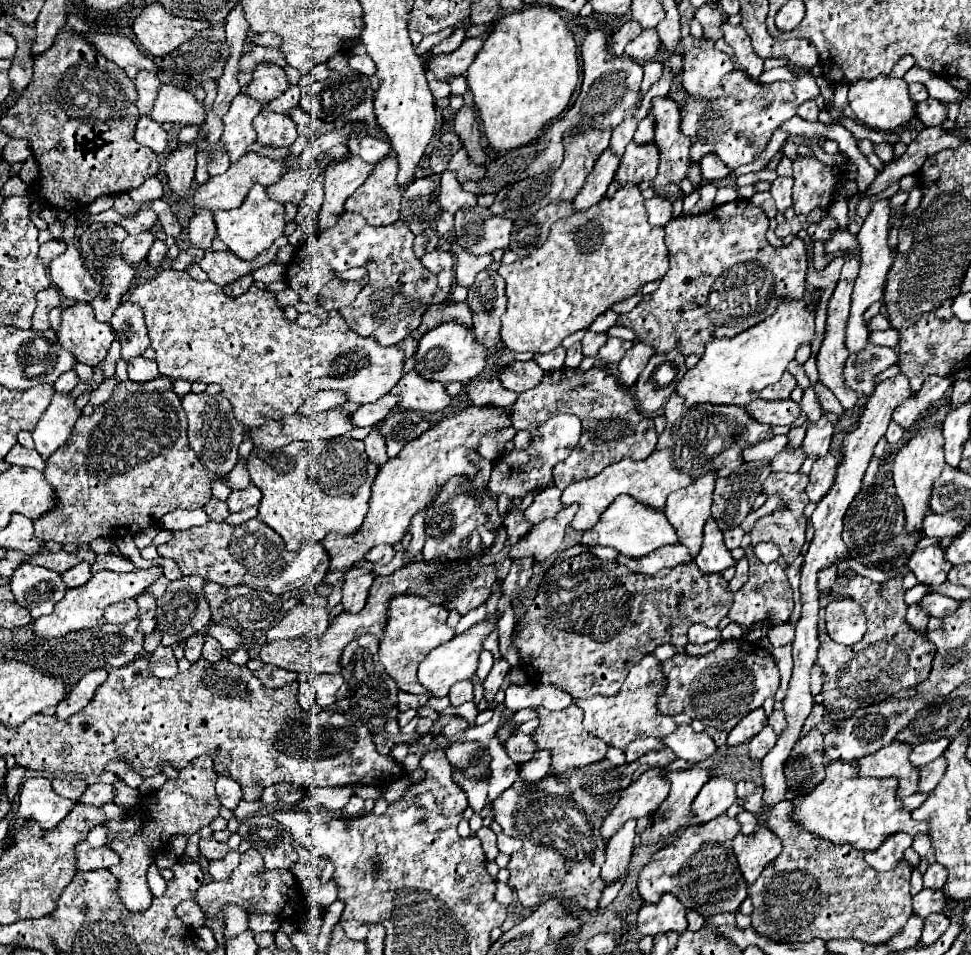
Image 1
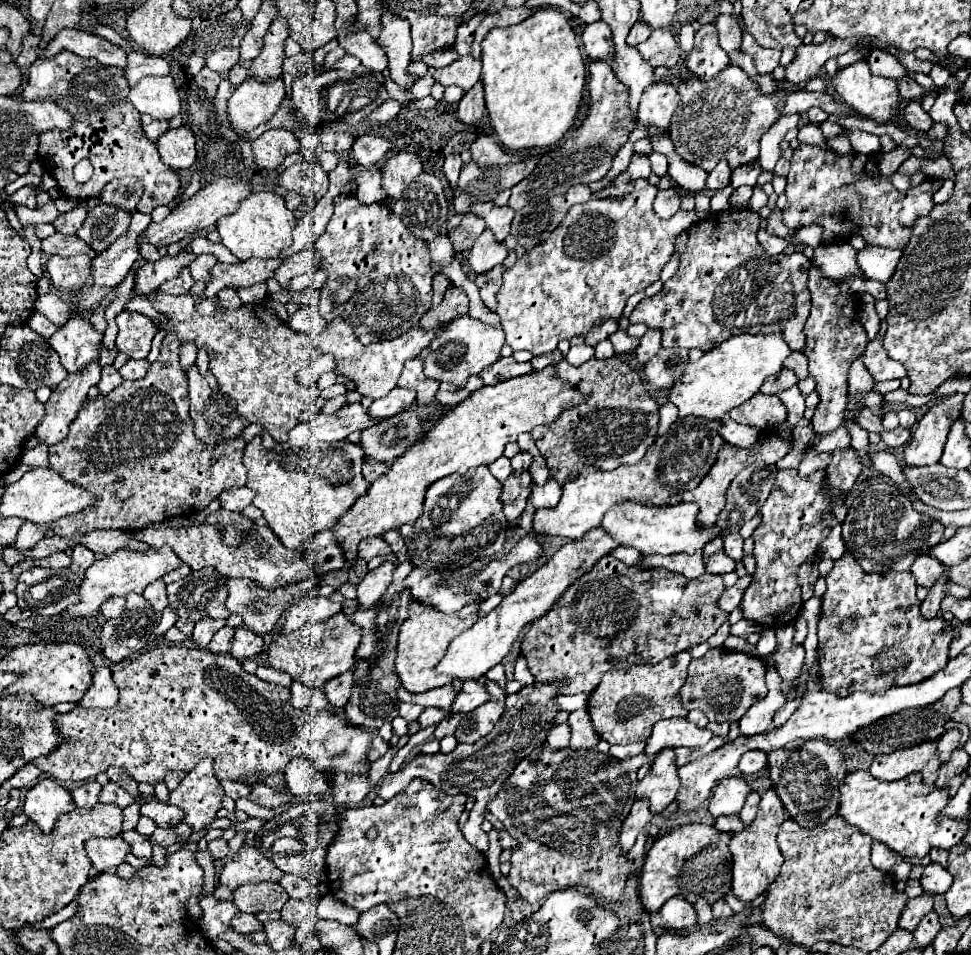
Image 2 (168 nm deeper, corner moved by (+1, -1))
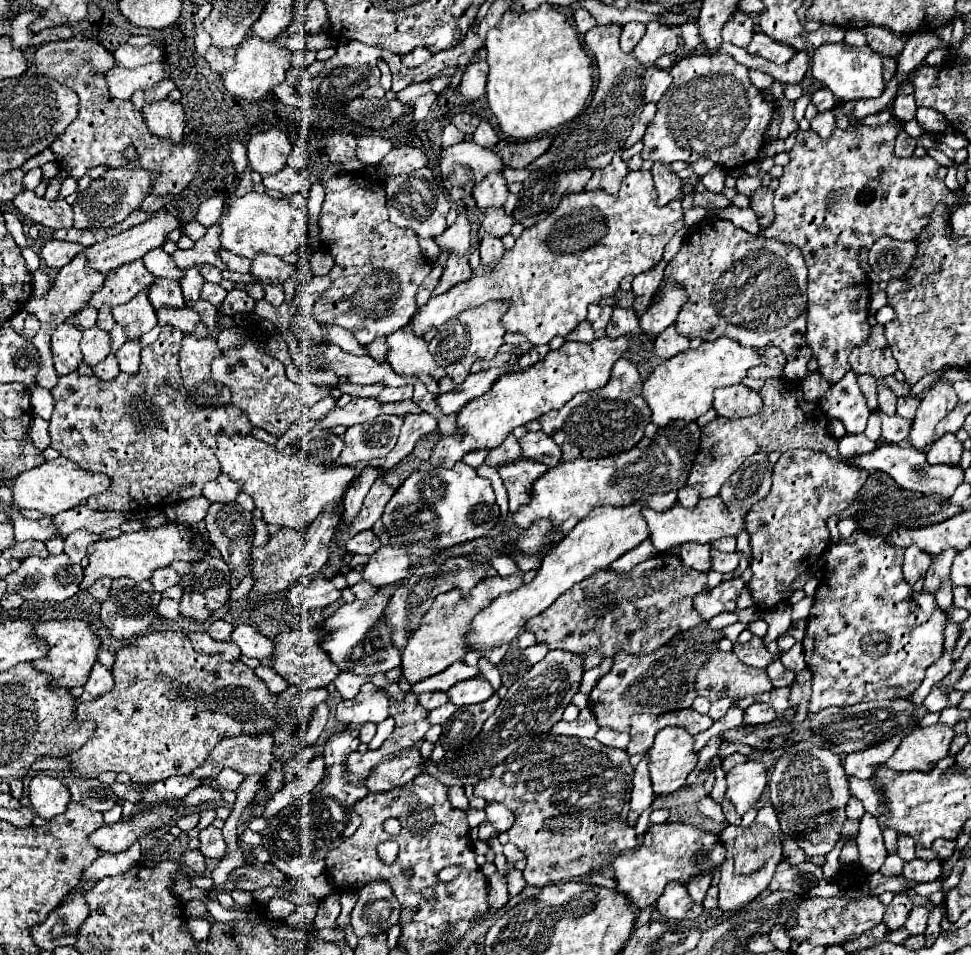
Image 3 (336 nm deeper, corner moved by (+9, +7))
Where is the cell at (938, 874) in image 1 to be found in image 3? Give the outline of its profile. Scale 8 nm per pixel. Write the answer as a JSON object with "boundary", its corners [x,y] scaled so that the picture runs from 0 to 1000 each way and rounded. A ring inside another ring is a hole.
{"boundary":[[[941,899],[937,904],[933,904],[929,916],[935,920],[935,923],[943,923],[943,925],[956,925],[956,923],[962,923],[966,920],[968,916],[968,902],[966,899],[960,899],[960,902],[950,902],[950,899]]]}

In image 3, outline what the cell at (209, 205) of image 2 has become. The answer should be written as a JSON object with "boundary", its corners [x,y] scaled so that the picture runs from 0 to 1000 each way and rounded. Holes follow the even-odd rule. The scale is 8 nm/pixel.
{"boundary":[[[171,217],[161,221],[152,231],[144,234],[144,236],[138,236],[126,244],[122,244],[119,248],[111,248],[109,252],[103,252],[95,259],[89,261],[89,271],[91,271],[91,277],[99,284],[115,284],[115,282],[122,282],[126,280],[128,275],[134,275],[134,273],[140,273],[140,271],[146,271],[152,263],[161,261],[161,259],[167,259],[169,250],[173,248],[175,242],[179,240],[185,240],[187,238],[187,229],[179,227]]]}

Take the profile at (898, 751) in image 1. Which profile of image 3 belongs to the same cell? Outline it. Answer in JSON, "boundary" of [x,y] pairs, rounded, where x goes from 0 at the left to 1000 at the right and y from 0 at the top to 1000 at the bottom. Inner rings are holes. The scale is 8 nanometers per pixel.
{"boundary":[[[964,757],[958,761],[943,761],[937,770],[929,774],[921,791],[910,799],[910,803],[921,807],[960,807],[968,795],[976,791],[982,765]]]}

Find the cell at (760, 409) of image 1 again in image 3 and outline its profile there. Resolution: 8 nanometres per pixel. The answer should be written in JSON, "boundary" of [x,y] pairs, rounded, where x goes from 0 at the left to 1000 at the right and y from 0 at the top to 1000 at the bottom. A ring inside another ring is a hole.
{"boundary":[[[754,403],[735,409],[735,428],[742,437],[764,439],[785,430],[785,416],[781,409],[768,403]]]}

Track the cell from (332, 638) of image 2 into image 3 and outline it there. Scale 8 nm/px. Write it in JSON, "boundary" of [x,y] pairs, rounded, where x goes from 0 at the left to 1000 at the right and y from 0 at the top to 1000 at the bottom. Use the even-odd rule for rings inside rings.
{"boundary":[[[303,657],[292,659],[290,663],[286,663],[282,667],[280,701],[286,707],[290,707],[299,717],[305,717],[309,724],[336,719],[350,705],[350,701],[346,694],[342,694],[340,686],[330,677],[330,669],[334,669],[334,659],[330,659],[330,657],[319,659],[319,661],[311,661],[311,659],[303,659]]]}

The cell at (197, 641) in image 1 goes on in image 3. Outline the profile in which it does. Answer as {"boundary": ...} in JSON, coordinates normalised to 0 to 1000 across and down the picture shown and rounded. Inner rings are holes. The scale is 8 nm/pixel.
{"boundary":[[[196,617],[189,619],[189,625],[185,629],[185,642],[192,648],[198,648],[206,654],[210,654],[216,648],[216,640],[210,636],[210,623],[206,621],[198,621]]]}

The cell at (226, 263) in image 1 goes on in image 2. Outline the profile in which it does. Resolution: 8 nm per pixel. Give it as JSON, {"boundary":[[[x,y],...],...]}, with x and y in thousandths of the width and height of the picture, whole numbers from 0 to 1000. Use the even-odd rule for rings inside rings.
{"boundary":[[[255,271],[245,277],[222,275],[218,282],[218,294],[212,301],[212,311],[222,315],[222,307],[231,301],[257,301],[282,290],[290,271]]]}

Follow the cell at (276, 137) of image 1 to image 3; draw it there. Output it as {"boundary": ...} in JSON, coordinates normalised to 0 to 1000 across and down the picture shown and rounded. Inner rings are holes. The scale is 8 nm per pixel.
{"boundary":[[[276,135],[262,141],[255,150],[255,171],[268,183],[286,181],[295,173],[295,164],[301,156],[299,146],[288,135]]]}

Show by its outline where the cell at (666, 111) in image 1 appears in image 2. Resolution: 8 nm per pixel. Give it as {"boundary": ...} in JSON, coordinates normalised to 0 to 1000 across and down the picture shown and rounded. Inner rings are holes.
{"boundary":[[[688,85],[671,87],[661,97],[657,112],[657,129],[661,131],[674,129],[676,133],[680,133],[680,137],[688,137],[690,123],[698,112],[698,108],[700,108],[700,99],[692,87]]]}

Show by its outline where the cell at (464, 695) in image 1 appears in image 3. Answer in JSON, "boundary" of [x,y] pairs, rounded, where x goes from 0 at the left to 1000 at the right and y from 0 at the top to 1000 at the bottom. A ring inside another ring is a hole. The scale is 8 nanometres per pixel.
{"boundary":[[[492,707],[492,711],[480,711],[465,717],[461,721],[461,734],[468,736],[470,740],[476,740],[476,738],[486,738],[486,736],[496,736],[507,726],[509,726],[507,717],[498,709]]]}

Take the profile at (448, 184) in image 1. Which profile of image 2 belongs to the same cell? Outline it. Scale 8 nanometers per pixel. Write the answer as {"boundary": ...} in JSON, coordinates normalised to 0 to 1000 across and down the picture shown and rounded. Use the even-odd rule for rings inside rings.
{"boundary":[[[474,160],[461,162],[459,169],[457,169],[457,183],[459,183],[459,187],[463,190],[465,196],[470,196],[470,187],[472,187],[472,183],[474,183],[474,177],[476,177]]]}

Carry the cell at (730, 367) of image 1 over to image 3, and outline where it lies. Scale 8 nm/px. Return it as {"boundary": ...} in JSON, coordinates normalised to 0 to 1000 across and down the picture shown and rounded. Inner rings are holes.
{"boundary":[[[742,353],[737,357],[725,357],[719,365],[709,365],[698,370],[678,382],[667,399],[663,401],[661,416],[671,428],[671,443],[678,447],[686,445],[692,439],[717,441],[729,428],[733,428],[733,412],[739,405],[760,403],[768,395],[772,384],[779,384],[787,378],[787,372],[777,363],[764,363],[760,357]]]}

